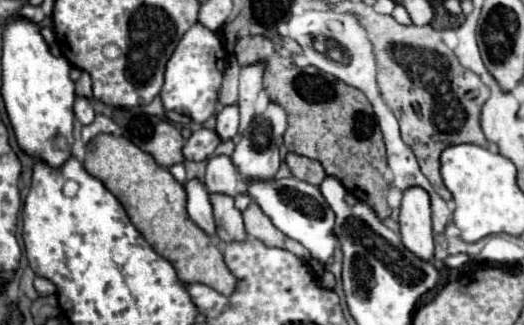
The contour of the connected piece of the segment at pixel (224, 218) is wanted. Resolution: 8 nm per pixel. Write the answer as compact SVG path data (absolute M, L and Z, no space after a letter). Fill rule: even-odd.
M209 193L209 201L213 205L213 217L215 217L215 223L217 223L219 239L225 241L225 243L245 239L247 235L243 231L241 211L235 209L233 197L223 195L223 193Z

